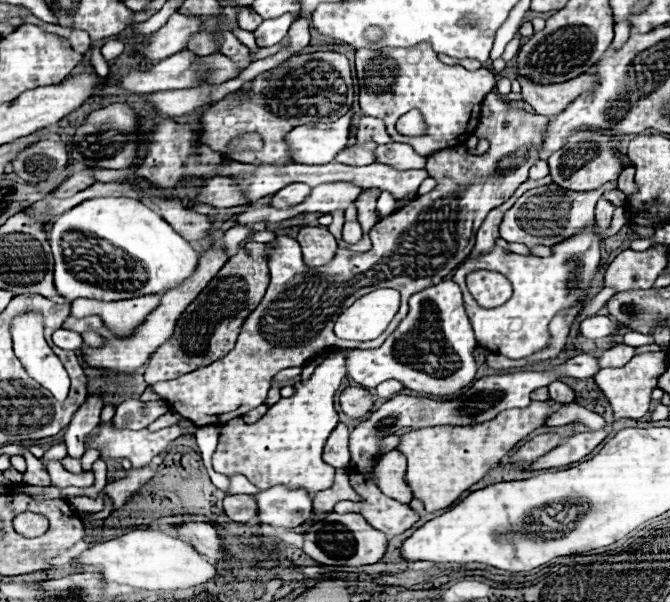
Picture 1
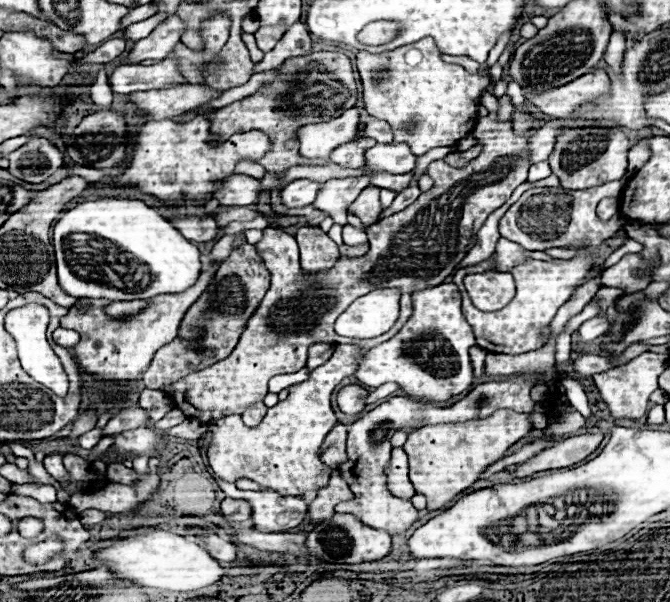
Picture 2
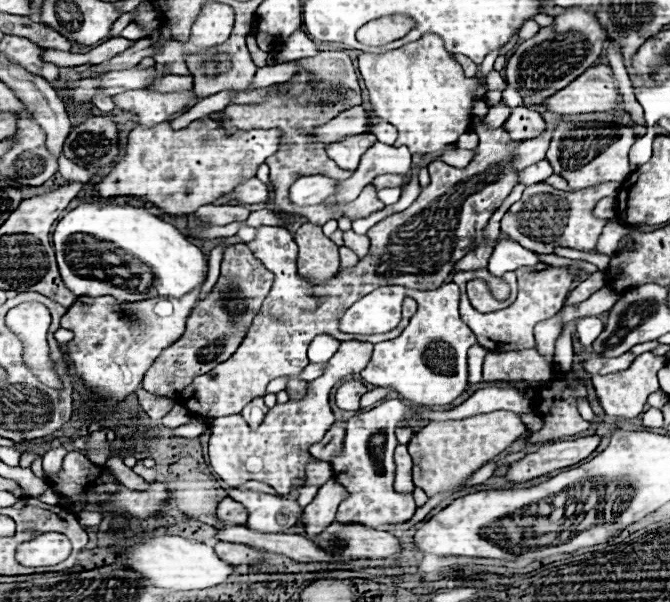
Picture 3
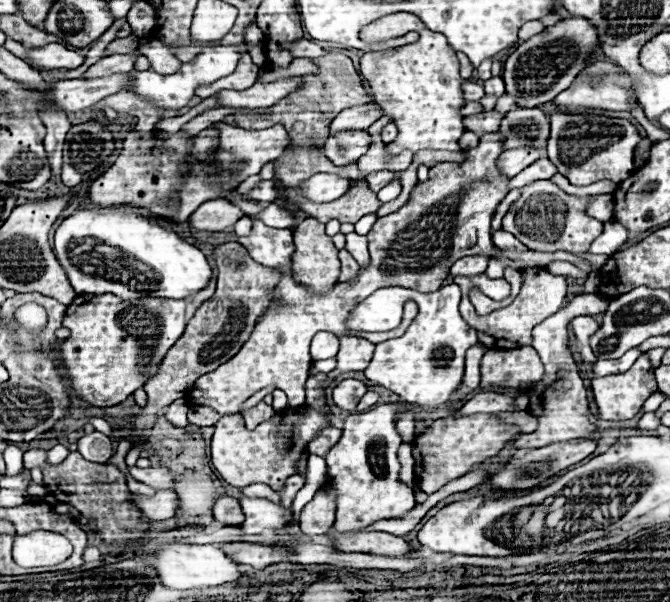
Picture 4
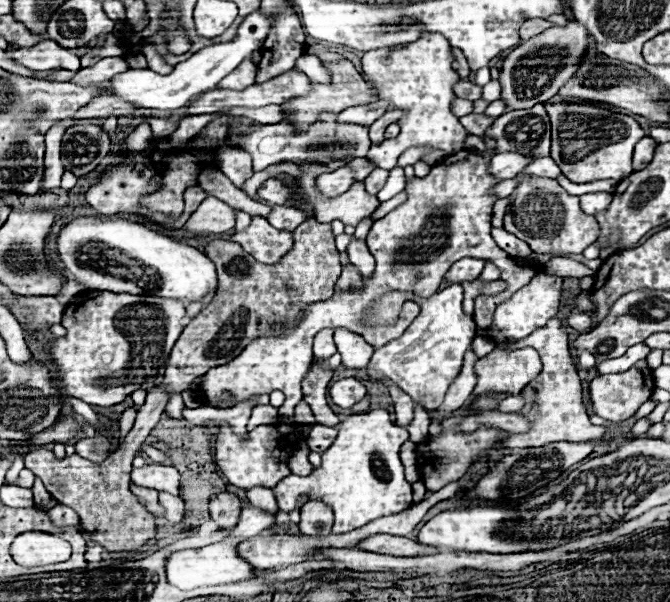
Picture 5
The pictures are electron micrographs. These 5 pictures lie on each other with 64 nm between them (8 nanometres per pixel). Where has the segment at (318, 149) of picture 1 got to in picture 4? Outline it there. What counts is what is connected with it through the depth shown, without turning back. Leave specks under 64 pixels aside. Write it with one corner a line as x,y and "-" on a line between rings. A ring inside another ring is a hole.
362,104
362,106
352,106
348,110
342,110
330,124
330,134
336,134
340,130
368,130
372,122
376,122
382,116
380,106
372,104

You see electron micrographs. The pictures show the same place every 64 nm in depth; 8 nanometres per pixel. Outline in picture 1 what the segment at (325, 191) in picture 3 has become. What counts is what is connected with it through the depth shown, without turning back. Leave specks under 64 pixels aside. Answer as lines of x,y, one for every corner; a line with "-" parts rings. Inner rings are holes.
294,182
292,186
286,186
280,192
276,192
270,200
270,206
274,206
274,208
298,206
300,202
304,202
304,198
308,198
308,192
312,192
312,188
308,184

